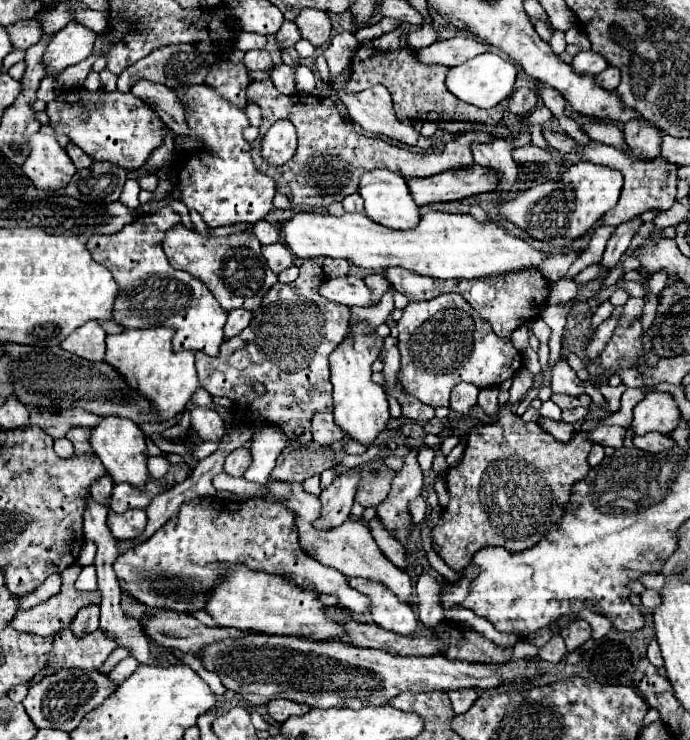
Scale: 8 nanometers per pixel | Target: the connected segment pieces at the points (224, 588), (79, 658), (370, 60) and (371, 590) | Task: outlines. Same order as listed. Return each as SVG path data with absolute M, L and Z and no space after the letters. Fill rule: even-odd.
M234 566L222 578L218 590L210 594L206 602L206 612L220 624L232 626L236 630L252 630L260 634L286 634L286 636L306 636L314 640L338 638L346 630L342 628L342 618L332 618L326 614L326 604L318 600L318 592L302 590L292 578L246 570L244 566Z
M62 630L54 636L54 652L46 668L80 668L96 670L116 648L114 640L108 640L100 630L78 640L70 630Z
M402 28L388 32L376 40L370 40L358 48L352 58L352 80L346 84L346 92L362 92L368 86L384 84L392 94L394 112L398 120L432 120L432 122L450 122L450 120L464 120L464 122L478 122L478 124L500 124L504 108L498 104L490 110L480 110L472 104L458 100L446 92L446 72L450 68L434 66L426 68L418 64L414 50L408 48L408 32ZM440 118L440 120L438 120Z
M350 578L350 586L370 600L372 620L384 628L402 636L416 634L416 620L410 604L398 600L384 584L366 578Z

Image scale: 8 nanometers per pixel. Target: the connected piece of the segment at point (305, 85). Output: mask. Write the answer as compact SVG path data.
M296 66L294 82L296 82L296 90L298 92L312 92L316 88L314 74L312 74L312 70L308 66Z

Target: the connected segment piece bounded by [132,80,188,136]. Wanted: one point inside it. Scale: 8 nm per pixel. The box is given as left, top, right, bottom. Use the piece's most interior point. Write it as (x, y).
(163, 100)

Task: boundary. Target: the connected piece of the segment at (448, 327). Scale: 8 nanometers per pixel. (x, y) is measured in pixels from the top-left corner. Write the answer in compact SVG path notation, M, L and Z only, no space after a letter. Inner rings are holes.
M442 294L428 302L410 302L404 308L404 316L398 322L398 348L402 354L402 368L400 368L400 382L404 390L416 396L420 402L430 404L432 408L448 406L450 392L456 384L468 382L478 388L500 386L504 380L512 378L522 368L522 354L514 348L510 338L500 338L492 332L490 324L482 320L474 308L460 296L460 294Z

